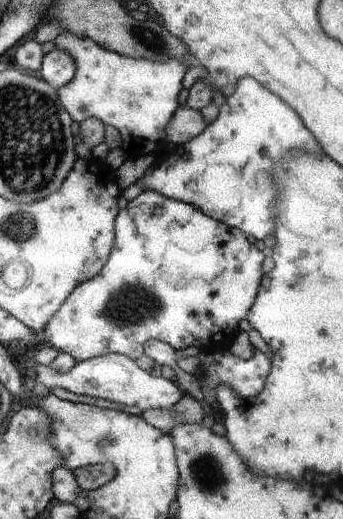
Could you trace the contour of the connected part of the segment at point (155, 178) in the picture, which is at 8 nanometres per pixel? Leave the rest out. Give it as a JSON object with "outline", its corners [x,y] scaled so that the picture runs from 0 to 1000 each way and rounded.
{"outline":[[[708,148],[694,156],[688,175],[662,187],[653,202],[638,208],[624,237],[603,241],[601,249],[566,268],[554,268],[536,279],[513,281],[501,295],[466,301],[461,318],[443,320],[437,329],[423,331],[402,347],[411,347],[431,368],[455,368],[478,380],[566,395],[571,403],[589,405],[589,410],[708,445],[720,455],[776,461],[781,453],[799,449],[805,437],[805,414],[793,395],[805,380],[805,356],[787,333],[793,322],[816,306],[828,306],[851,287],[875,287],[886,295],[915,295],[915,299],[942,295],[915,260],[880,241],[880,231],[851,206],[758,164],[738,148]]]}

